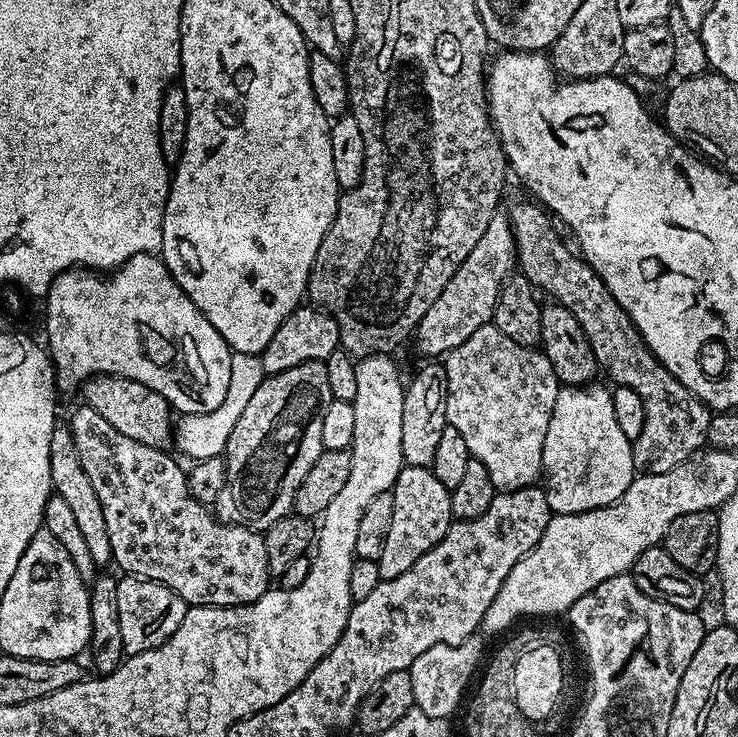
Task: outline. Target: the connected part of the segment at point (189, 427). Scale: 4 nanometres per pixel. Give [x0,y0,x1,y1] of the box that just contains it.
[174,353,265,462]

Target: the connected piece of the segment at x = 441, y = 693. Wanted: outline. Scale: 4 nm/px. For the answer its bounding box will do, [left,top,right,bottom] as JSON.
[406,634,485,720]

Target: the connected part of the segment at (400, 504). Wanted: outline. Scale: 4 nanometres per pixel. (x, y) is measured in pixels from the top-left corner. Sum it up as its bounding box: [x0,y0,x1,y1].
[375,467,454,580]

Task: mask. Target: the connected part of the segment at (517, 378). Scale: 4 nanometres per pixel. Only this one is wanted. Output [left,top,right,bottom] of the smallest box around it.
[443,323,562,492]

